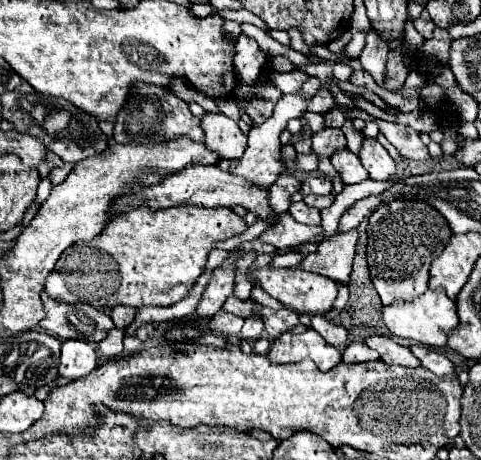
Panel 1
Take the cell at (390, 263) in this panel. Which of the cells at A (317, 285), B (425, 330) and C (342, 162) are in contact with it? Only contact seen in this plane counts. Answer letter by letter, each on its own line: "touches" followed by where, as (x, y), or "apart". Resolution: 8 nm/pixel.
A: apart
B: touches (404, 299)
C: apart

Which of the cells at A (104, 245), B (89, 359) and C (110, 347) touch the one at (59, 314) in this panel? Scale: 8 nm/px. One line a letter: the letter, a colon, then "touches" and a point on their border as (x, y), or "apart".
A: touches (75, 301)
B: touches (81, 340)
C: touches (105, 336)

